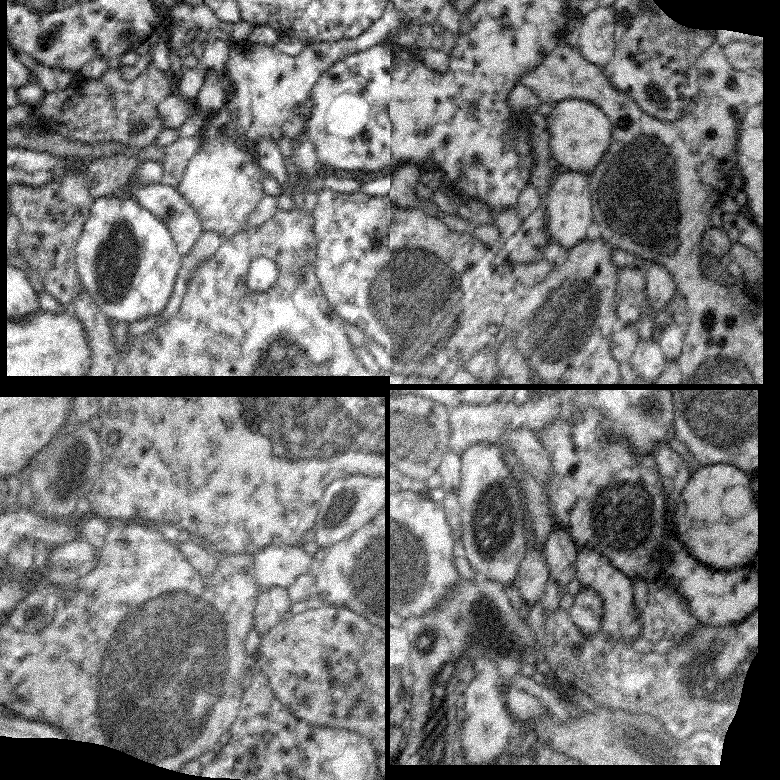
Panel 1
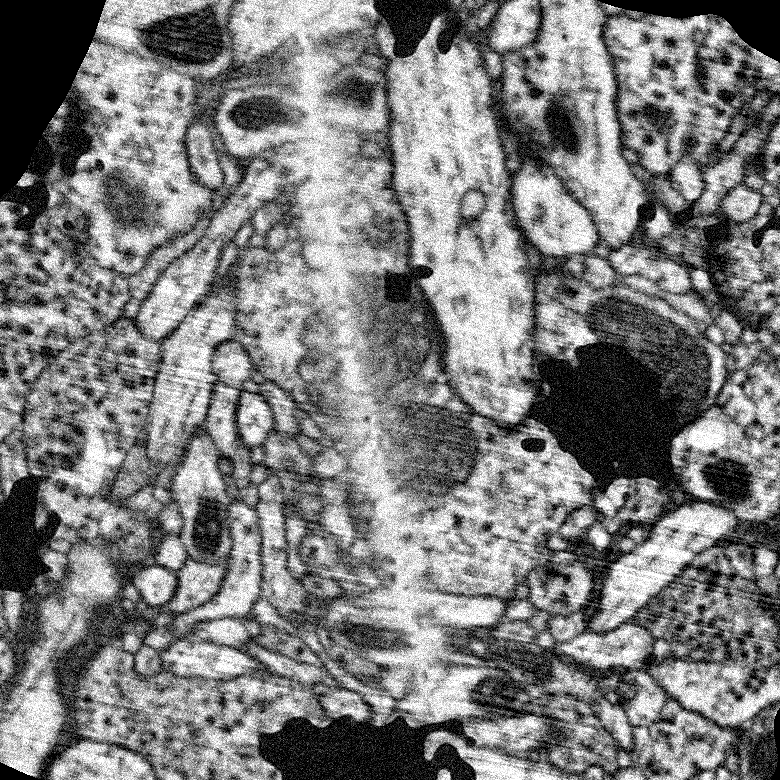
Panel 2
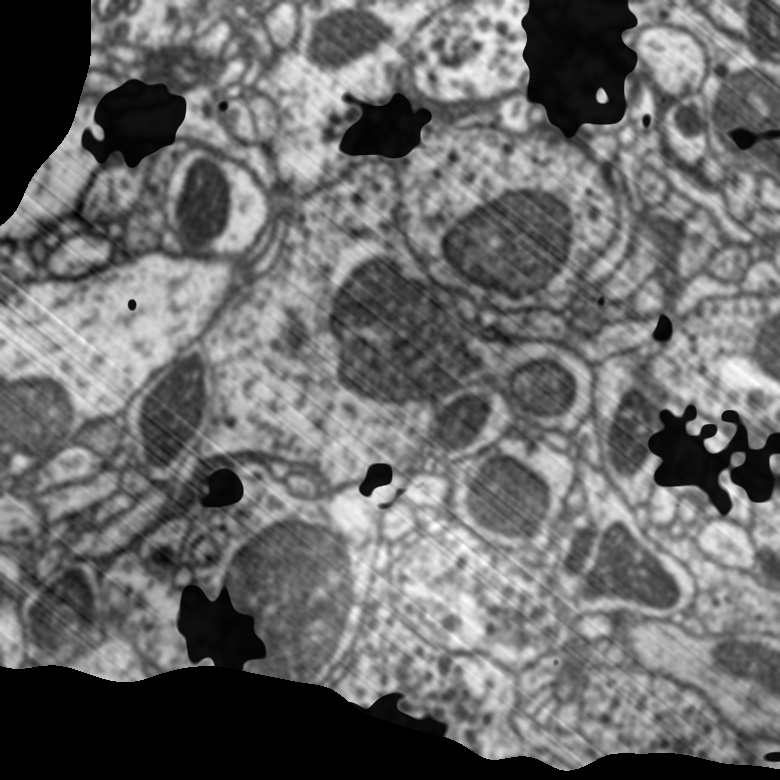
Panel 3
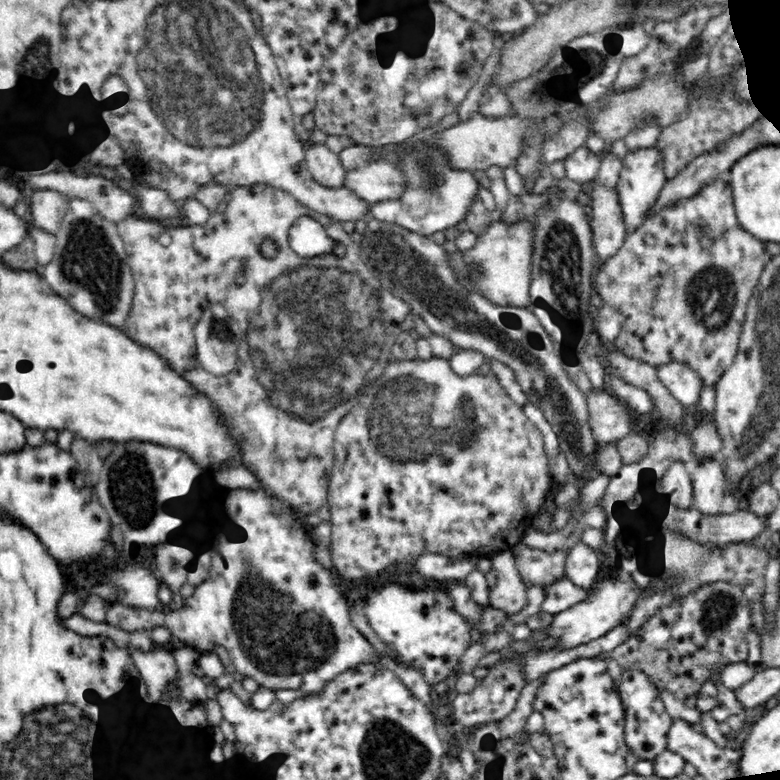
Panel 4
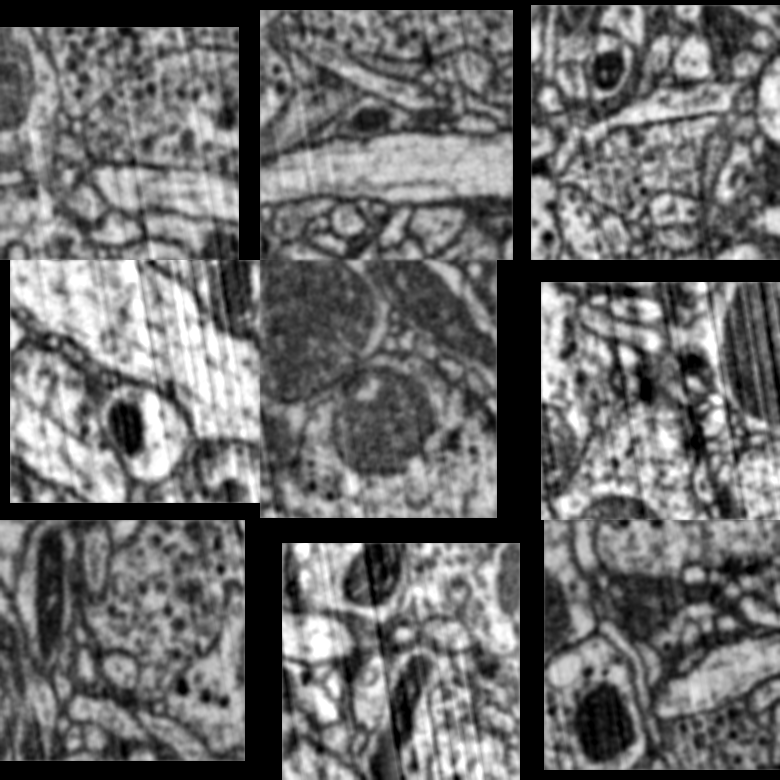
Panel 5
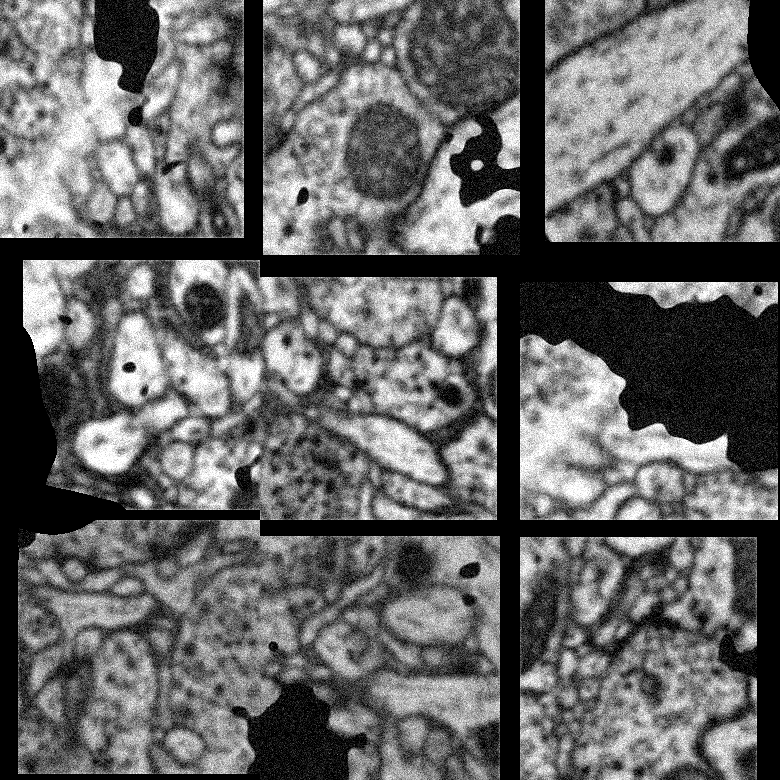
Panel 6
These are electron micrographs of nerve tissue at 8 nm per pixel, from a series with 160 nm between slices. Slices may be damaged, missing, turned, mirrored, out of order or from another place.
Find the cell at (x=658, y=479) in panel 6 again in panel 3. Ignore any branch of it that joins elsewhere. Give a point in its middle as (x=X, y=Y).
(x=400, y=517)

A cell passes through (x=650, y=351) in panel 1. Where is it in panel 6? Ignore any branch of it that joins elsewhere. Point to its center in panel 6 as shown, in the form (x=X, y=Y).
(x=118, y=169)

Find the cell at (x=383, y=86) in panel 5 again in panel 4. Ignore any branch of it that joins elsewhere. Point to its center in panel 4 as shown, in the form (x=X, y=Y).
(x=500, y=11)

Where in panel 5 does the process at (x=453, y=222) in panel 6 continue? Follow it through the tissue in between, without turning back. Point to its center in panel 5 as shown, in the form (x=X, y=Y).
(x=46, y=262)

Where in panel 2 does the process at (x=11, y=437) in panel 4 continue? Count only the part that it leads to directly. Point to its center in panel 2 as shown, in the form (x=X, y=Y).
(x=517, y=22)

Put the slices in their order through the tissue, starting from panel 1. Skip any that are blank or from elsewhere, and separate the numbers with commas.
1, 3, 4, 5, 2, 6

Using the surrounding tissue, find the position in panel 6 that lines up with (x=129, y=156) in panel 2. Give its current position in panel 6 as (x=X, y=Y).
(x=280, y=554)

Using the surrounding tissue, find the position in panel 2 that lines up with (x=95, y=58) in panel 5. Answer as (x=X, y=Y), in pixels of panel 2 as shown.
(x=76, y=299)

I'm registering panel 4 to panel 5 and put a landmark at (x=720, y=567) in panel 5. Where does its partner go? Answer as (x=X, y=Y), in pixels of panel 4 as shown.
(x=472, y=564)

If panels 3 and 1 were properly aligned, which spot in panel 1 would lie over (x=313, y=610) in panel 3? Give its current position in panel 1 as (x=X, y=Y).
(x=193, y=678)

